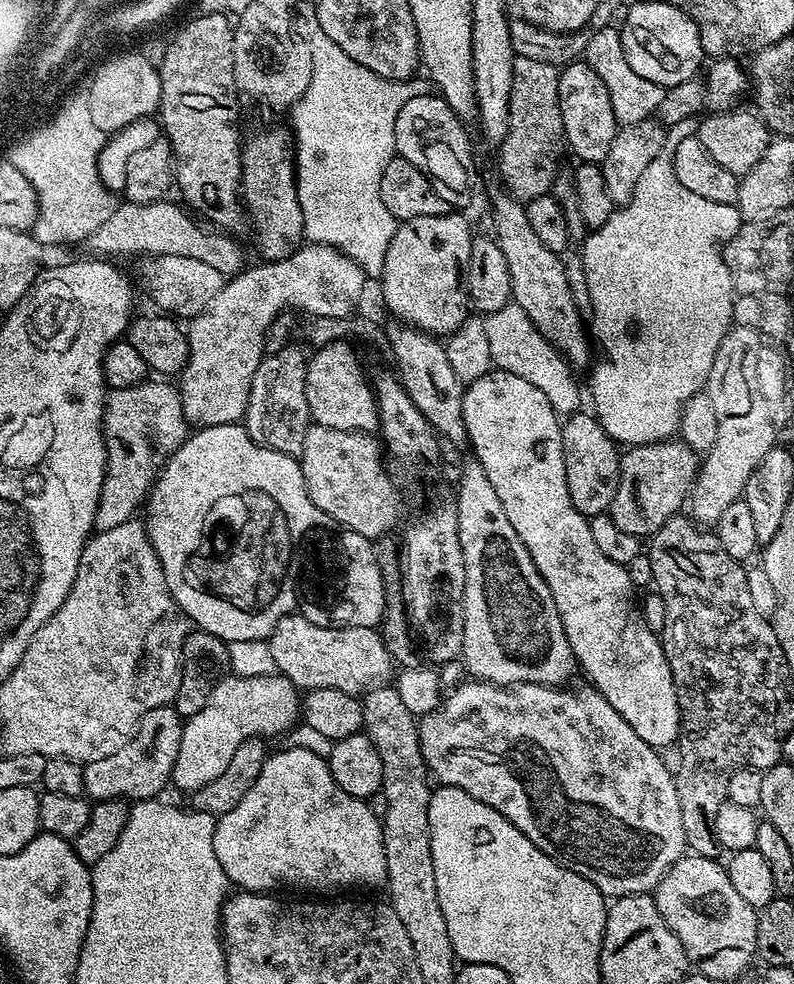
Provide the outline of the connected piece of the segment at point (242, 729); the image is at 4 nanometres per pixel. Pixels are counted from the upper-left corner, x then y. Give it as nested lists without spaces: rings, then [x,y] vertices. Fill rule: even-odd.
[[[229,674],[225,676],[214,686],[214,690],[210,694],[210,702],[206,702],[206,706],[202,706],[202,710],[198,710],[198,714],[187,717],[178,750],[178,762],[172,771],[171,783],[185,788],[185,793],[195,792],[196,789],[214,782],[214,778],[218,778],[218,774],[222,774],[222,770],[226,770],[226,766],[230,766],[230,758],[234,758],[234,750],[238,750],[238,746],[242,746],[242,742],[255,736],[261,738],[276,736],[279,732],[294,727],[296,720],[298,724],[301,716],[301,689],[292,684],[287,676],[279,674],[270,676],[233,676]]]

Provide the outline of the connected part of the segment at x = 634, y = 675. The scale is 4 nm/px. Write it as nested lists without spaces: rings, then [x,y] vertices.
[[[489,370],[485,376],[478,377],[472,384],[465,387],[464,425],[468,431],[468,444],[476,451],[473,452],[475,459],[479,460],[486,470],[486,478],[490,478],[490,486],[494,486],[498,498],[502,498],[502,510],[506,510],[506,518],[510,518],[510,526],[514,526],[514,530],[518,530],[518,538],[522,538],[526,550],[530,550],[530,558],[534,558],[534,566],[538,566],[546,586],[550,586],[550,594],[554,594],[554,602],[558,606],[558,614],[562,618],[562,626],[566,630],[566,638],[576,655],[577,665],[582,669],[582,672],[585,672],[592,679],[589,680],[591,687],[601,692],[606,698],[606,702],[610,702],[610,706],[614,706],[614,710],[618,710],[620,717],[634,730],[634,734],[638,734],[638,738],[642,738],[642,742],[646,742],[651,748],[665,750],[664,748],[670,747],[671,744],[673,747],[677,743],[680,734],[680,711],[676,701],[672,671],[668,665],[668,652],[660,645],[660,640],[656,637],[659,635],[644,620],[638,596],[636,600],[635,594],[632,593],[632,576],[628,573],[631,571],[623,564],[610,562],[610,558],[606,558],[606,554],[602,554],[602,550],[598,550],[598,546],[594,542],[594,534],[590,534],[588,520],[570,502],[570,494],[566,486],[566,466],[562,458],[561,423],[561,417],[550,406],[546,394],[542,394],[542,390],[538,390],[538,386],[526,382],[525,378],[519,377],[518,374]]]

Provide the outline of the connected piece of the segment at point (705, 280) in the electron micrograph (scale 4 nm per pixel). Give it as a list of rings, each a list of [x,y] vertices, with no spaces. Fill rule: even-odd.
[[[691,118],[667,129],[664,149],[638,178],[631,200],[617,207],[601,228],[589,231],[582,241],[584,284],[592,303],[590,332],[604,351],[604,360],[591,365],[591,407],[609,436],[624,446],[667,440],[679,429],[685,402],[707,385],[714,354],[732,324],[734,292],[731,287],[724,288],[726,269],[721,246],[740,229],[740,210],[735,204],[710,202],[710,198],[686,190],[672,165],[678,142],[693,135],[696,125]]]

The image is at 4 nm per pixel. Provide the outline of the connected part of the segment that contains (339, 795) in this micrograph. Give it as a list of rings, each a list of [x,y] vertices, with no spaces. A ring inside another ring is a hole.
[[[288,748],[285,752],[273,751],[268,757],[268,761],[262,766],[262,774],[258,774],[258,782],[250,786],[250,791],[246,793],[246,798],[234,806],[225,816],[219,817],[216,821],[216,833],[212,839],[214,842],[214,854],[218,854],[218,862],[222,870],[227,874],[229,881],[237,889],[245,892],[266,892],[271,893],[276,884],[276,880],[281,880],[284,884],[297,884],[300,888],[313,888],[316,892],[328,892],[331,888],[380,888],[383,889],[388,883],[388,871],[386,870],[386,833],[381,821],[368,809],[367,803],[356,796],[346,794],[328,769],[328,761],[323,755],[316,752],[307,752],[304,748]]]

